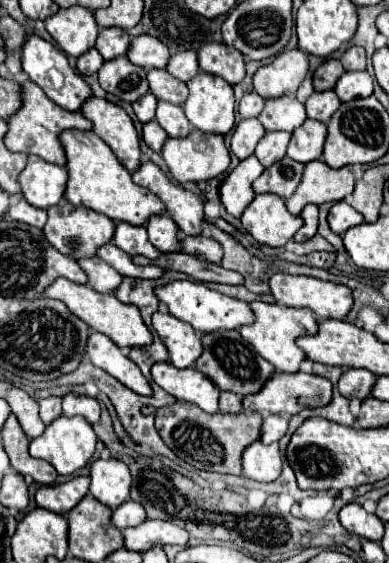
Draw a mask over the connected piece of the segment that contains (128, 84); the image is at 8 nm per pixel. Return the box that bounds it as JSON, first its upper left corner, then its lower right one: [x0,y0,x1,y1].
[99,57,149,101]

